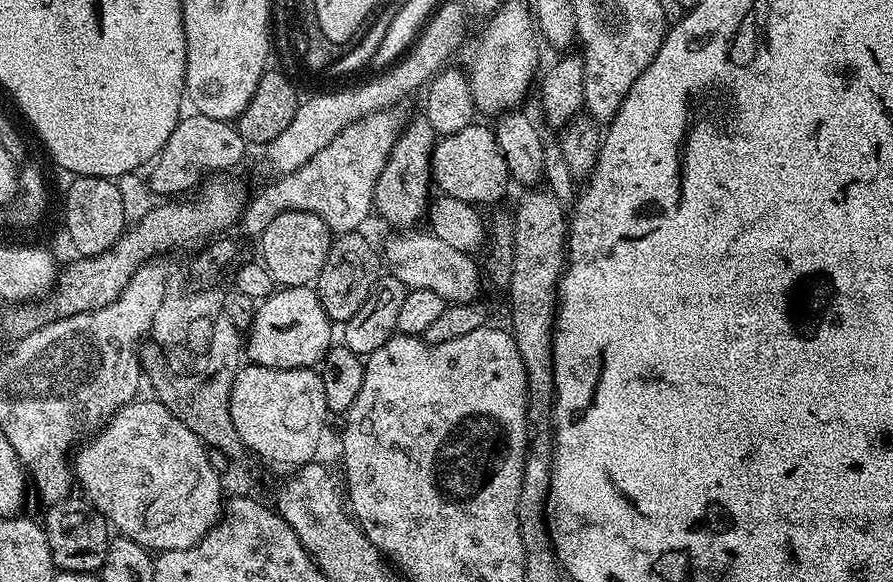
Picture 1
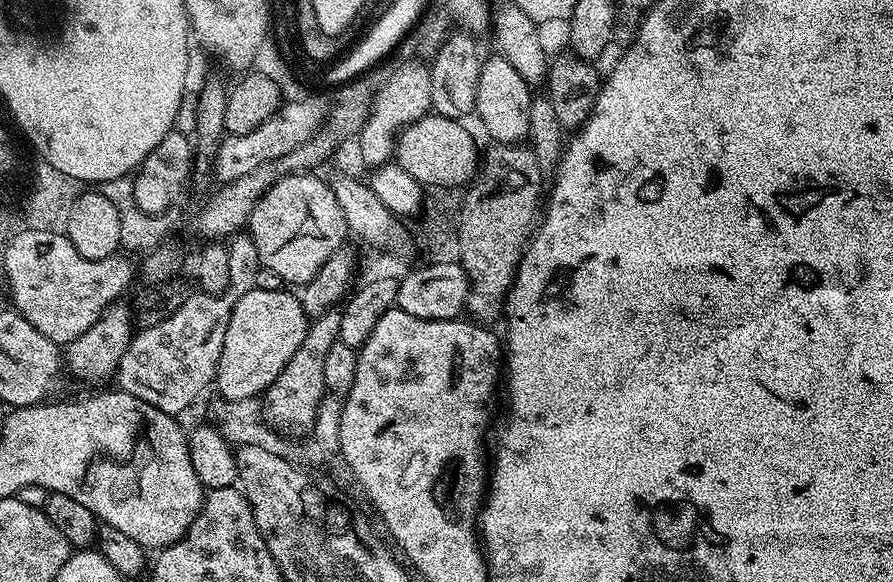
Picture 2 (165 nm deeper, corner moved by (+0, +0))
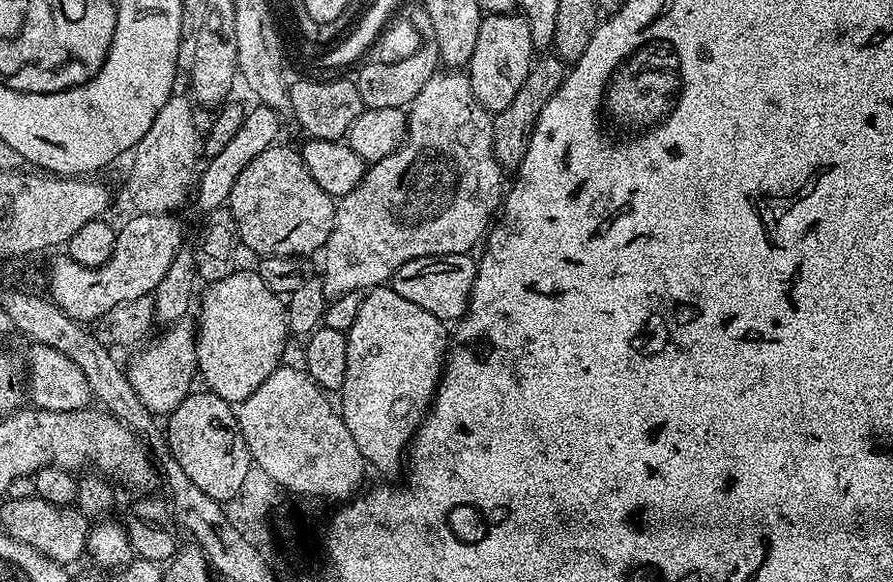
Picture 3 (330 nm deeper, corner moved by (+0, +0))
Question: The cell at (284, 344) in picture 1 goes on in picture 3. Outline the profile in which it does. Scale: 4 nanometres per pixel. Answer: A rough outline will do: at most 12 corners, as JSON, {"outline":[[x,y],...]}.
{"outline":[[259,271],[198,300],[199,379],[239,406],[280,367],[285,301]]}

